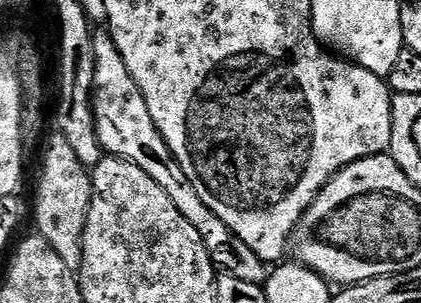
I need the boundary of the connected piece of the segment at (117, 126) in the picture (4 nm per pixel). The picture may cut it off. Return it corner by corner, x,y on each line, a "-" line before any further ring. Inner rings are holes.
105,31
94,32
92,36
94,79
91,106
102,150
143,167
143,171
147,171
147,175
151,175
151,179
155,179
155,183
171,195
175,207
183,211
187,223
199,231
207,247
207,255
221,273
230,273
235,275
235,279
264,286
267,280
266,262
261,261
259,255
255,255
255,251
251,251
251,247
247,247
247,243
243,243
243,239
239,239
239,235
235,235
231,227
227,227
227,223
223,223
223,219
207,207
207,203
203,203
203,199
199,199
199,191
191,187
187,175
183,175
183,167
179,167
163,135
155,127
155,119
151,119
151,111
147,111
147,99
143,99
143,91
135,79
131,79
131,71
127,71
127,63
123,63
123,55
119,55
113,38

